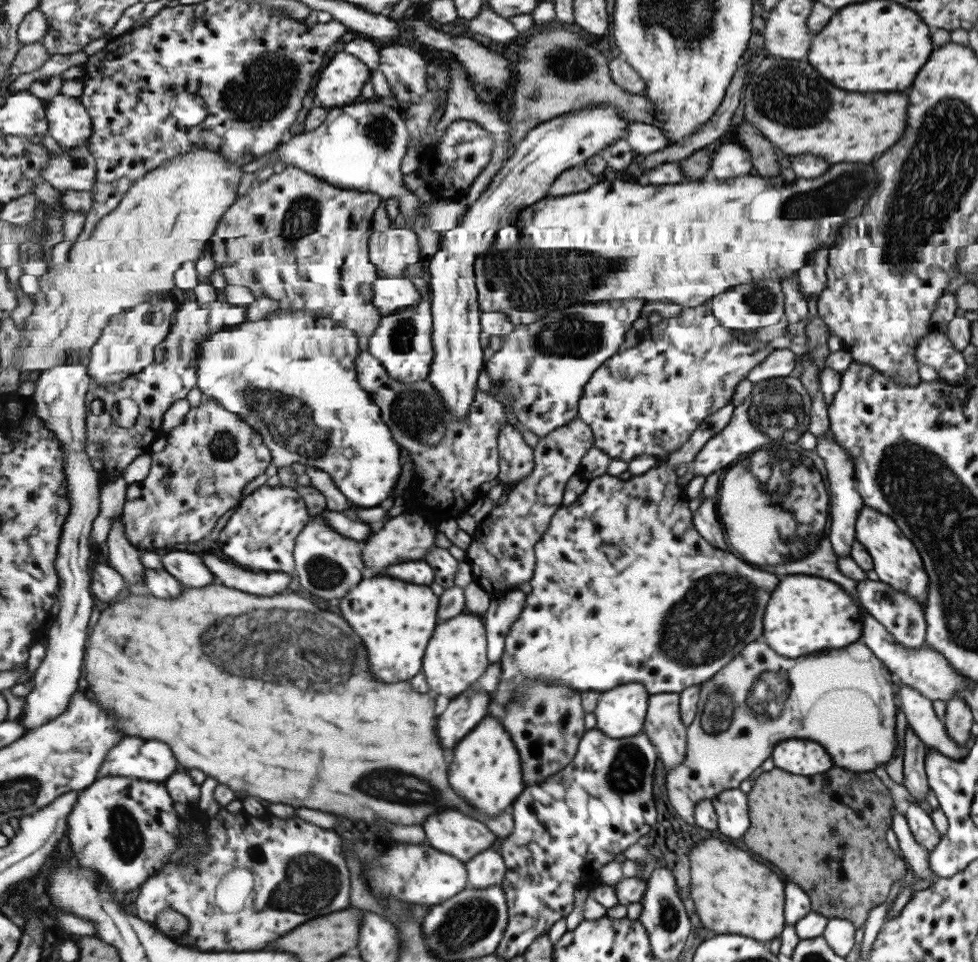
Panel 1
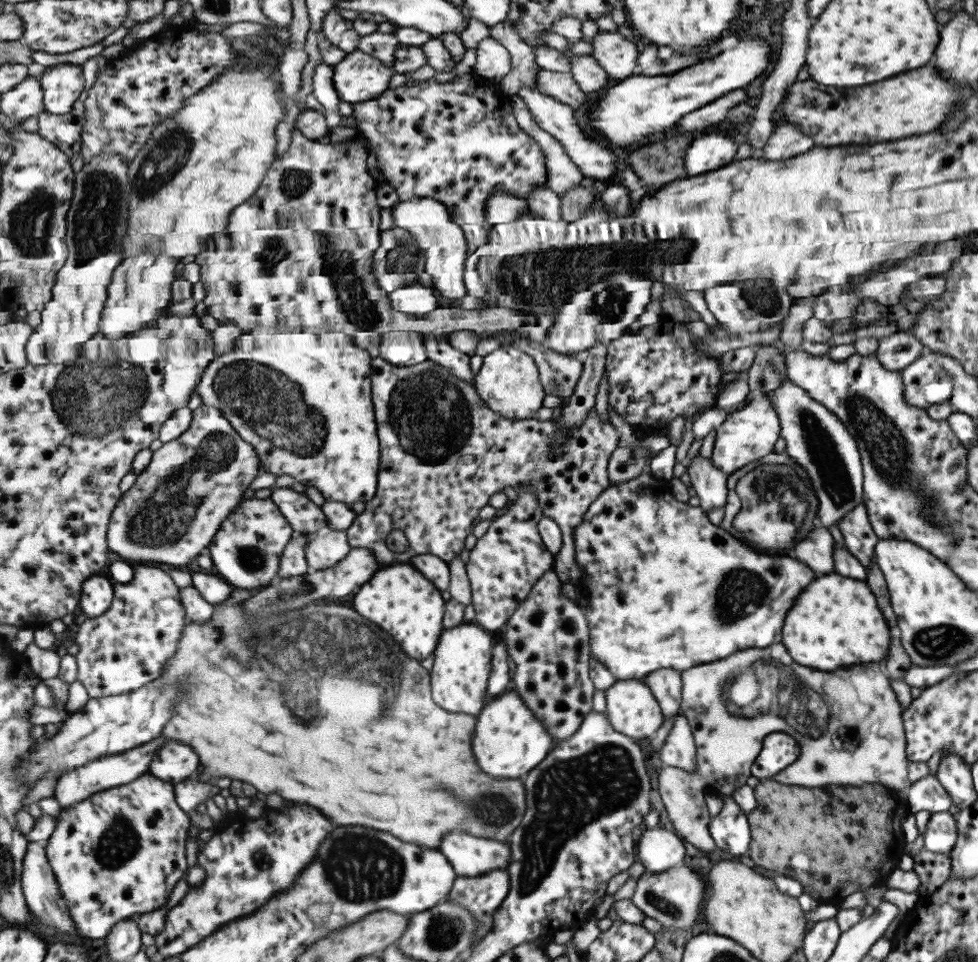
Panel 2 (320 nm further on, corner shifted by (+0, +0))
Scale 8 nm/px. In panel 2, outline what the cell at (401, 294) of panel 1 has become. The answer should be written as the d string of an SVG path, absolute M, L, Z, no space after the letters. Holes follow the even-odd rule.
M417 284L400 288L390 293L390 300L396 311L417 319L425 318L427 314L441 306L440 296L433 285L425 287Z

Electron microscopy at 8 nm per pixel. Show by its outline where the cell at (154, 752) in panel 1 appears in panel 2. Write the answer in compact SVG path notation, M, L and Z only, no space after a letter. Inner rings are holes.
M171 740L163 750L159 750L159 758L151 766L151 774L175 786L189 780L199 768L197 752L177 740Z

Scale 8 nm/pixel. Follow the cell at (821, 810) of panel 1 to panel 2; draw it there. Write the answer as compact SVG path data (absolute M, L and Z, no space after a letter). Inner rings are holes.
M758 782L757 785L753 788L755 794L755 800L757 800L757 806L753 812L747 814L747 822L749 822L749 830L751 830L751 844L749 844L749 858L755 862L755 866L763 866L767 870L777 870L781 872L783 876L793 876L793 864L791 860L799 854L803 854L807 858L807 870L803 870L807 876L803 878L803 874L799 874L799 880L802 887L802 892L809 894L813 897L816 902L829 902L835 904L840 902L845 896L853 894L853 892L865 891L869 886L880 884L885 880L887 876L897 868L898 859L903 854L904 846L907 844L903 838L903 831L901 831L901 822L910 814L908 808L904 802L902 796L899 796L898 793L891 791L887 787L879 784L871 785L861 785L859 788L855 786L823 786L823 788L801 788L801 786L785 786L785 784L775 784L775 782ZM781 810L783 810L783 816L787 824L769 824L769 822L777 822L777 818L781 816Z

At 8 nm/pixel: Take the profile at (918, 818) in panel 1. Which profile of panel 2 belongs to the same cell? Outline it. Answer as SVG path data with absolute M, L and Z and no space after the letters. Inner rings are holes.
M951 812L930 813L919 846L929 852L949 852L956 841L956 822Z

